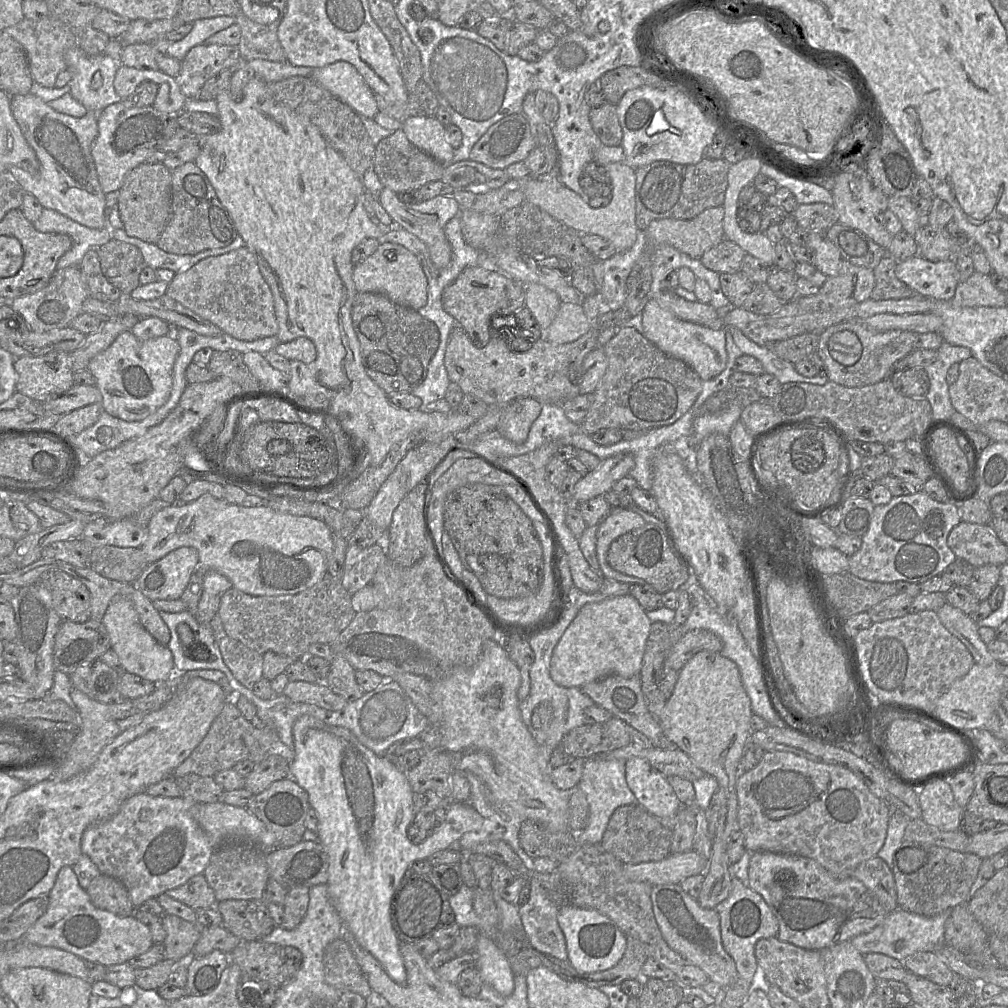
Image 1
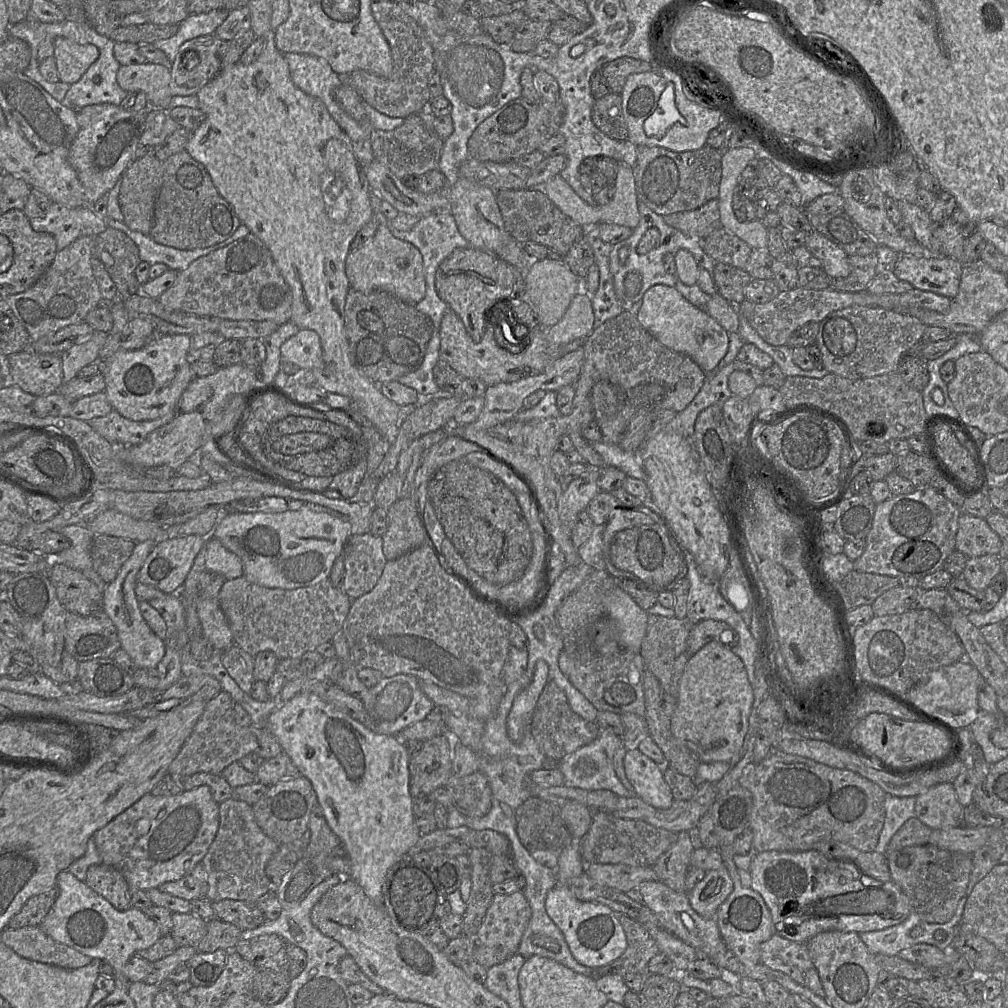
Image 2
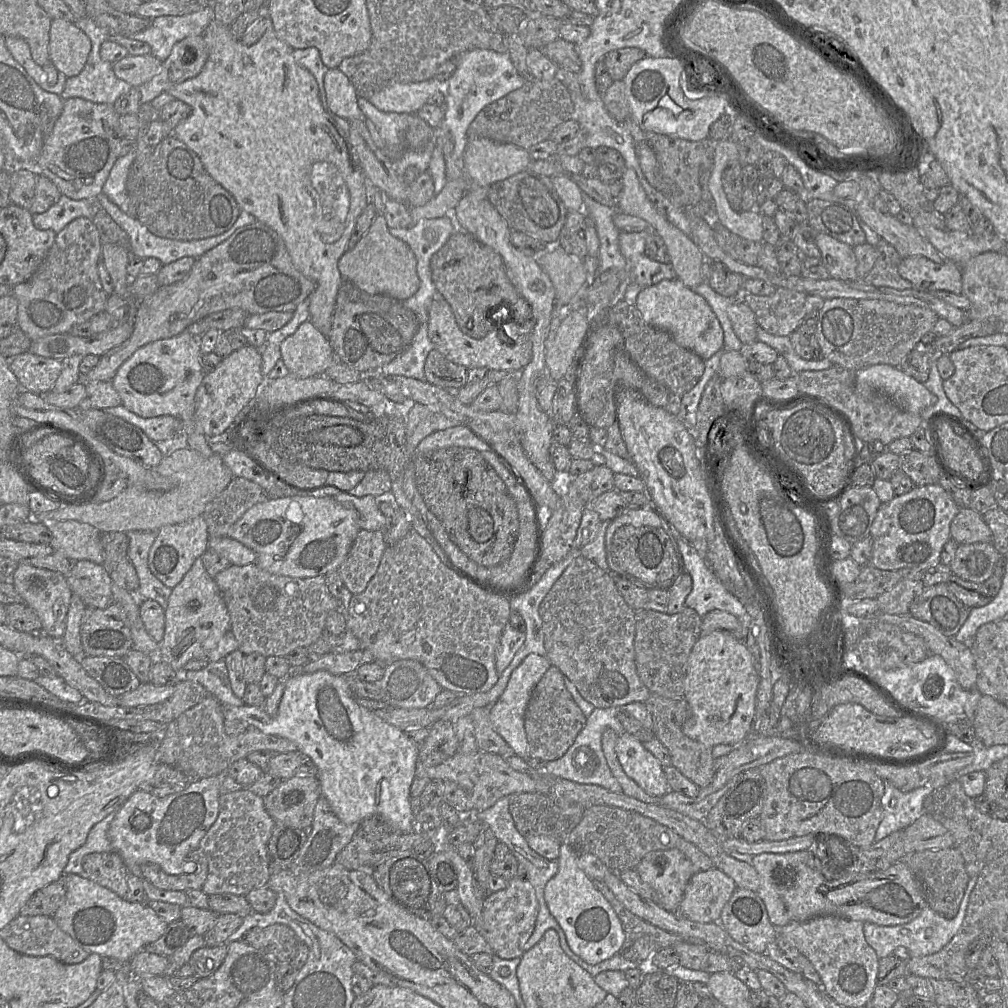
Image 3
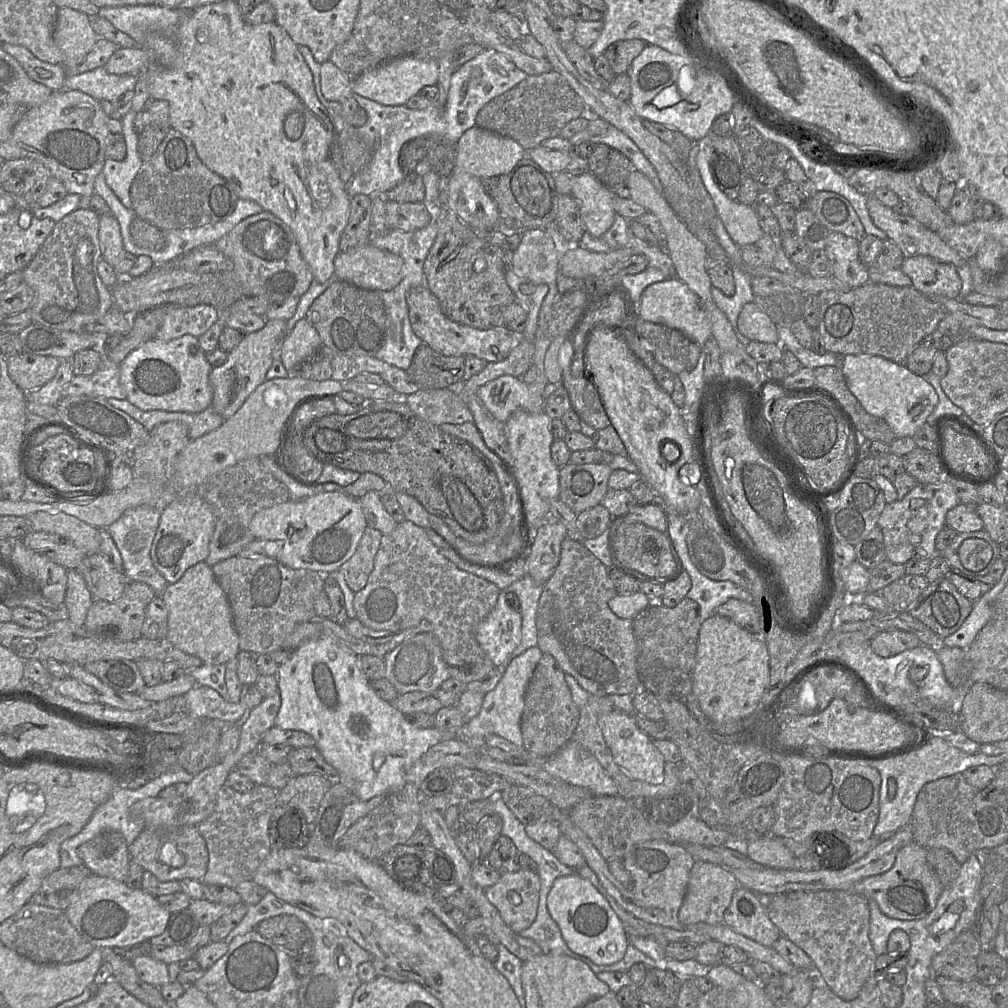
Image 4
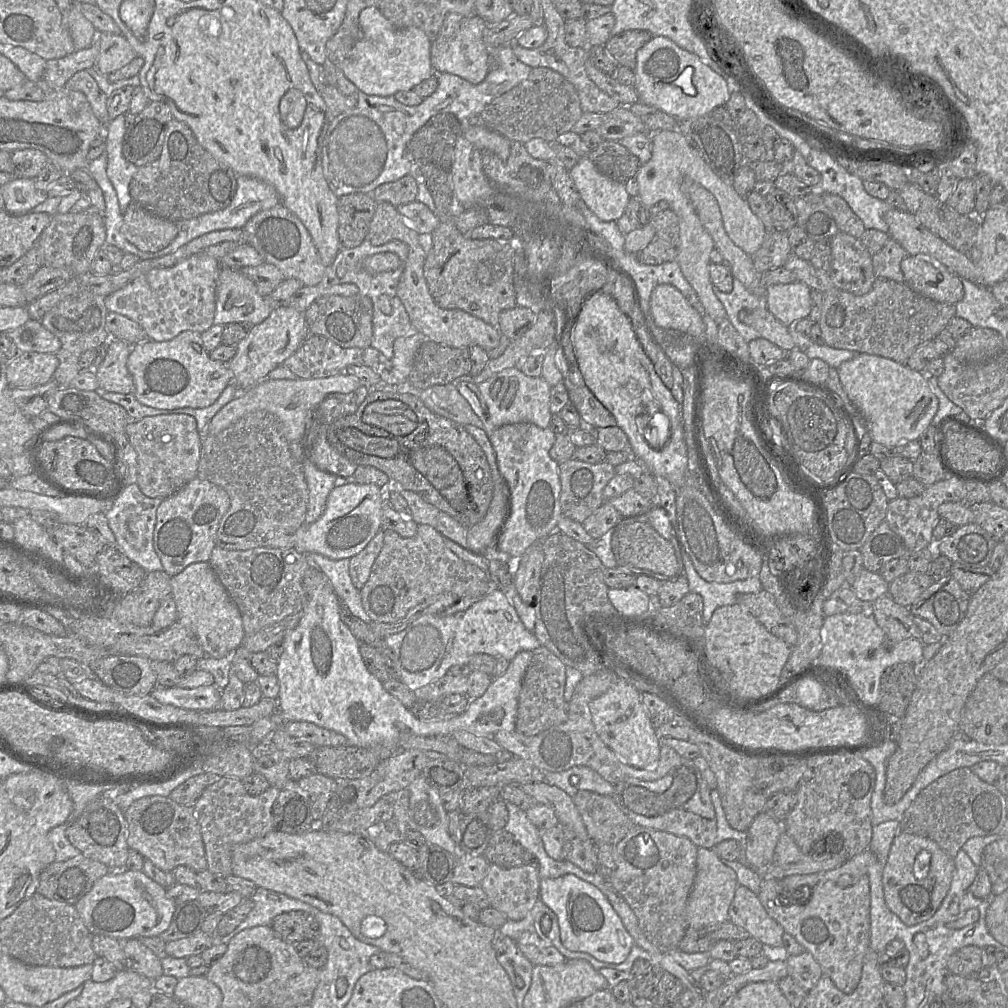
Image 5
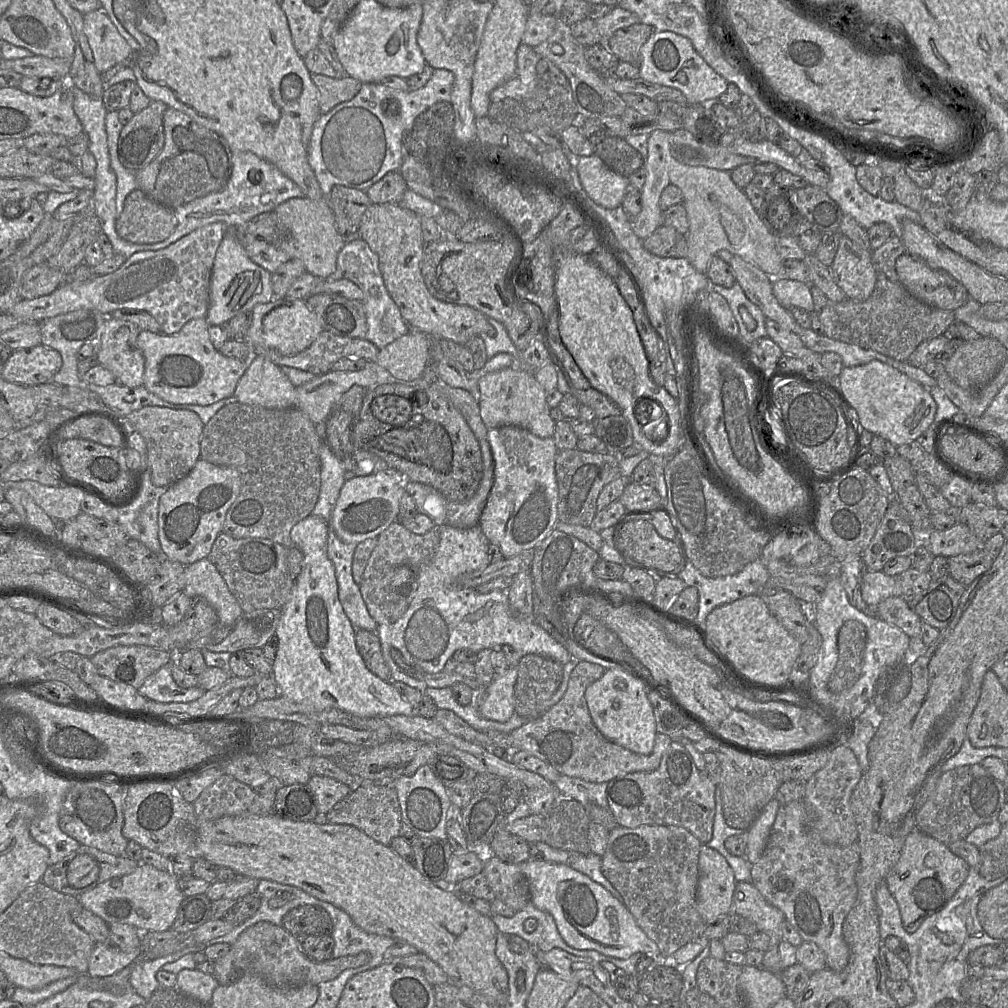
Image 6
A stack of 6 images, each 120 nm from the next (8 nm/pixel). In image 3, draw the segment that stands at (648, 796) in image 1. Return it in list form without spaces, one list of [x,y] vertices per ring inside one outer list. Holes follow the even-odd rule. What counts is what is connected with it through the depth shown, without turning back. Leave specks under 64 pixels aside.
[[[623,732],[617,738],[615,750],[625,774],[648,795],[661,797],[672,792],[663,771],[664,767],[637,738]]]

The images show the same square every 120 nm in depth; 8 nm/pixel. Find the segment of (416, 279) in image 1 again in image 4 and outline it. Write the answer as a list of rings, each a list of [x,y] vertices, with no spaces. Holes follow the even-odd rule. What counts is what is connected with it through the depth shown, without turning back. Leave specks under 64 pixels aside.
[[[365,243],[345,252],[339,252],[334,259],[335,276],[369,291],[390,291],[402,280],[403,259],[392,252]]]

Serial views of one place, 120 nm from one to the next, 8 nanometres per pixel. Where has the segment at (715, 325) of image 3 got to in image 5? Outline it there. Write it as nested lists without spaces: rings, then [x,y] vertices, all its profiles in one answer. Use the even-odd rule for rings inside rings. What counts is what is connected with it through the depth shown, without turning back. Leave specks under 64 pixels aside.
[[[670,284],[656,286],[650,297],[650,313],[661,328],[680,331],[700,342],[704,336],[703,314]]]

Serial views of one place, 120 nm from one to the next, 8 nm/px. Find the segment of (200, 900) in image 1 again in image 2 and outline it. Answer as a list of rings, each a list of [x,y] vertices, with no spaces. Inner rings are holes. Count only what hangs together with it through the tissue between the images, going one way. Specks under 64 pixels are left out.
[[[202,861],[183,878],[177,881],[165,882],[157,888],[160,892],[192,901],[207,897],[208,882]]]

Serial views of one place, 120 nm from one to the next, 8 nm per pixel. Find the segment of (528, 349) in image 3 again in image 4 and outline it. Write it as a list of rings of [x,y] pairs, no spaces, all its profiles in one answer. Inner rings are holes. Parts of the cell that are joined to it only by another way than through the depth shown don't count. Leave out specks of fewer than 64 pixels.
[[[426,285],[410,289],[406,300],[409,320],[414,333],[423,343],[444,356],[473,355],[488,363],[500,362],[509,355],[520,337],[505,329],[479,330],[450,320],[443,313],[437,297]]]

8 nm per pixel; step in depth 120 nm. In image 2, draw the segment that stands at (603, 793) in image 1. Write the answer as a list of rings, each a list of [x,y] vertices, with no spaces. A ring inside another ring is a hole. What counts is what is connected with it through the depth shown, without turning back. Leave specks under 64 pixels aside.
[[[600,728],[599,734],[593,742],[559,760],[557,768],[563,774],[564,784],[590,791],[608,790],[621,797],[636,796],[624,787],[614,770],[613,758],[620,747],[626,747],[620,736],[611,729]]]

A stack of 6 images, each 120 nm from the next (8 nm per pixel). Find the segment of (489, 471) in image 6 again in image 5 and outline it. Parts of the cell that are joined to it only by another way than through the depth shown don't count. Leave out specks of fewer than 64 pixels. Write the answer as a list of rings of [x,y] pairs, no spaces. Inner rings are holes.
[[[467,425],[464,426],[464,428],[479,444],[486,456],[491,471],[491,479],[493,482],[492,500],[484,518],[473,526],[463,526],[449,514],[440,511],[435,528],[444,537],[453,540],[465,549],[468,549],[474,553],[483,553],[485,551],[485,553],[493,555],[494,547],[496,547],[498,539],[501,535],[502,526],[509,513],[510,490],[505,479],[498,470],[495,451],[492,447],[488,434],[483,429],[480,429],[476,426]]]

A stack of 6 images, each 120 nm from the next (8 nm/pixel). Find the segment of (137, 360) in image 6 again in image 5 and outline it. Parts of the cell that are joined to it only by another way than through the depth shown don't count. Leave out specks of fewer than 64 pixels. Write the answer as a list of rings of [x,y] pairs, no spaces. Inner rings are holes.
[[[116,338],[107,342],[106,356],[96,372],[100,389],[135,394],[135,383],[127,367],[131,347],[132,345]]]

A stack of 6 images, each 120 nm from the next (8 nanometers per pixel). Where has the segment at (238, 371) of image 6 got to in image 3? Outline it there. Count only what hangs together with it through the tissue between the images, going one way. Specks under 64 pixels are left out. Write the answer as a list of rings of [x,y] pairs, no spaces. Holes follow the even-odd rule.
[[[184,329],[171,338],[160,339],[137,349],[117,370],[112,383],[119,393],[122,404],[143,418],[170,415],[182,422],[182,432],[187,435],[196,431],[194,420],[195,396],[205,373],[201,365],[199,339]]]

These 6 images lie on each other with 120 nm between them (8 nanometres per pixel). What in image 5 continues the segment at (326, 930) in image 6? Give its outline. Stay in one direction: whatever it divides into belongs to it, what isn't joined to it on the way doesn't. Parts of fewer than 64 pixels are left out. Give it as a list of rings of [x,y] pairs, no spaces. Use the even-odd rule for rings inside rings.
[[[289,911],[276,916],[270,926],[284,942],[295,945],[303,940],[318,940],[320,925],[309,913]]]

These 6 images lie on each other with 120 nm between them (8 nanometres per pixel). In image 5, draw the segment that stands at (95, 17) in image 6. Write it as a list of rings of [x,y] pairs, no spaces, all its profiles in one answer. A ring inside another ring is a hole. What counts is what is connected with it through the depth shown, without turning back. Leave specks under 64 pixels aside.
[[[98,33],[99,56],[95,68],[103,74],[111,74],[138,56],[122,34]]]

